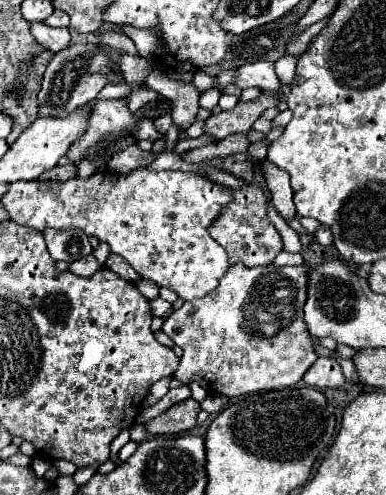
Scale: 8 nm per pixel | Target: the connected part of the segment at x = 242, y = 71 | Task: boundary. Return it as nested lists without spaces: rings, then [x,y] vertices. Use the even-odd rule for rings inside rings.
[[[257,61],[257,63],[241,65],[241,67],[237,69],[235,87],[241,89],[241,91],[245,91],[245,89],[249,89],[249,87],[279,91],[279,79],[277,79],[277,75],[275,75],[273,63],[271,63],[271,61]]]

